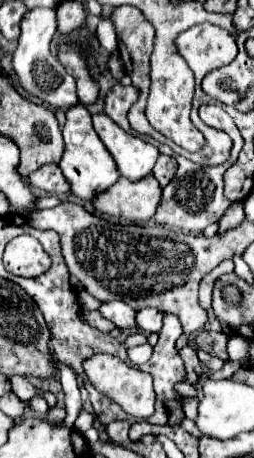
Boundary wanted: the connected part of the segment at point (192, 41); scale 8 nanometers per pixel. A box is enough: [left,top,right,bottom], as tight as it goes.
[178,23,238,123]

